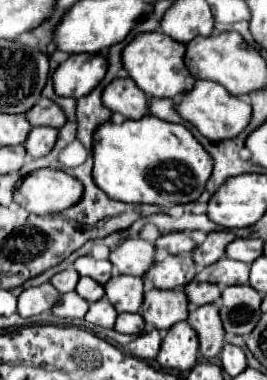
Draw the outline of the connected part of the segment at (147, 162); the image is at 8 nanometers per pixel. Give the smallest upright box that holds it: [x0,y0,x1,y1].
[94,115,212,209]

